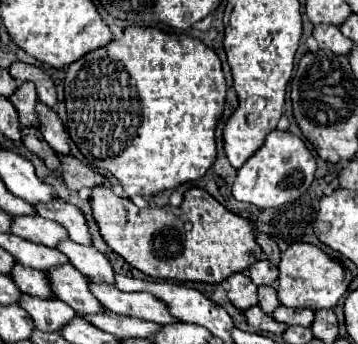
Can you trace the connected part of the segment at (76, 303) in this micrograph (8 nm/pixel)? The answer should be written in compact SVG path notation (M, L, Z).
M67 264L47 272L47 276L51 280L51 288L55 296L67 302L77 314L87 316L87 314L107 312L107 308L103 308L99 300L95 300L93 292L89 290L89 280L77 268Z

